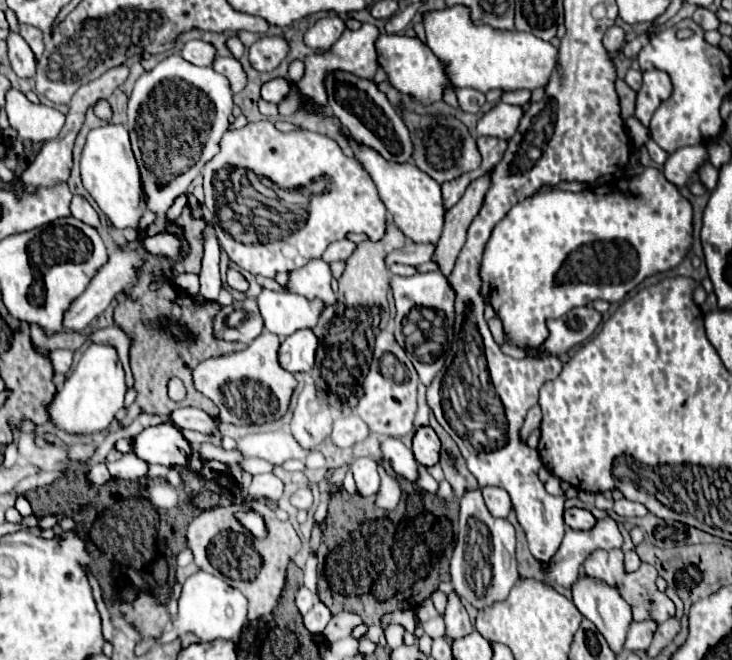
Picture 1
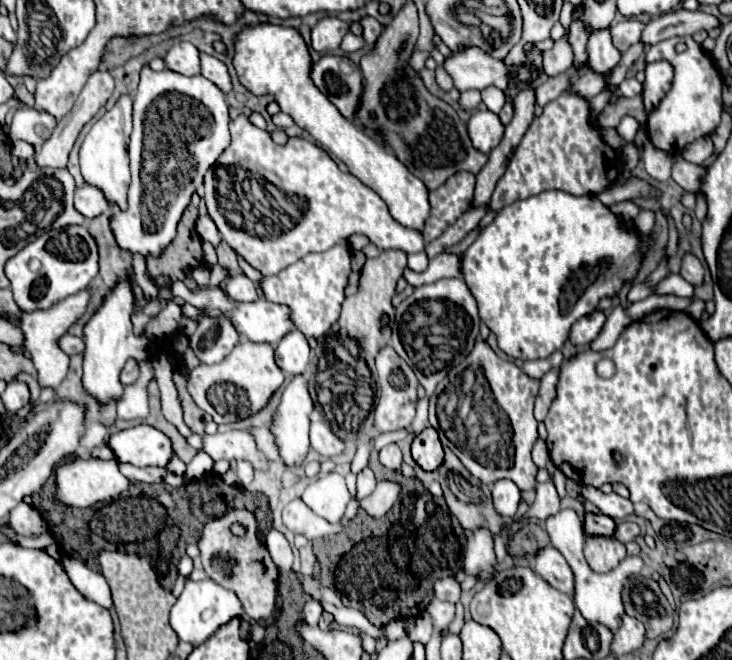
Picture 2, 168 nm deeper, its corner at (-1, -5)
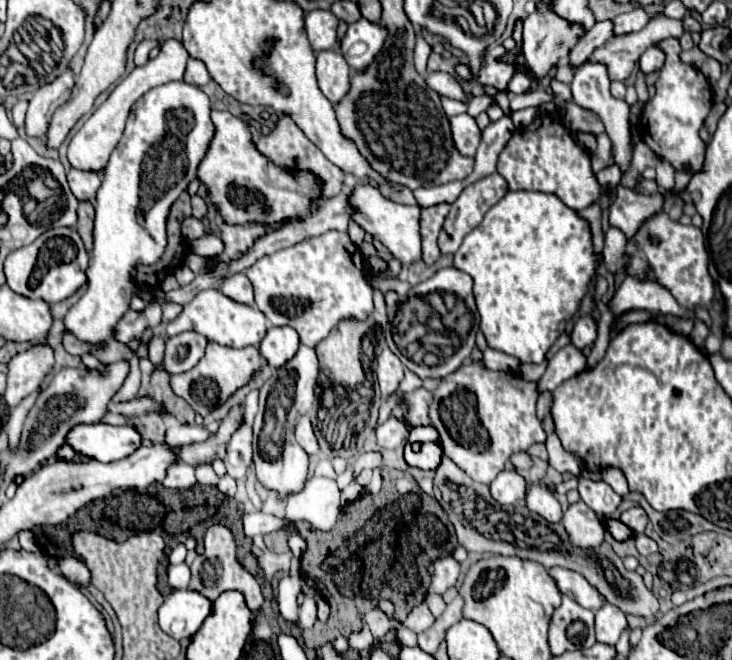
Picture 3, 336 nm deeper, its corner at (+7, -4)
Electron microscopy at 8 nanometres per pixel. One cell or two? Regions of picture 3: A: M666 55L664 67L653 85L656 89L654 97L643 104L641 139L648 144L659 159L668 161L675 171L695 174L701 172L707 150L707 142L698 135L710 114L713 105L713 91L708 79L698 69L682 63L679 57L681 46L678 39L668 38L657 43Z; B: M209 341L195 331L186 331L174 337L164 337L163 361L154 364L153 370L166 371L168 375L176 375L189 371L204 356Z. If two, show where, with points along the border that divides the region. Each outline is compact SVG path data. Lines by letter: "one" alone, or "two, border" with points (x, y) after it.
A: one
B: one

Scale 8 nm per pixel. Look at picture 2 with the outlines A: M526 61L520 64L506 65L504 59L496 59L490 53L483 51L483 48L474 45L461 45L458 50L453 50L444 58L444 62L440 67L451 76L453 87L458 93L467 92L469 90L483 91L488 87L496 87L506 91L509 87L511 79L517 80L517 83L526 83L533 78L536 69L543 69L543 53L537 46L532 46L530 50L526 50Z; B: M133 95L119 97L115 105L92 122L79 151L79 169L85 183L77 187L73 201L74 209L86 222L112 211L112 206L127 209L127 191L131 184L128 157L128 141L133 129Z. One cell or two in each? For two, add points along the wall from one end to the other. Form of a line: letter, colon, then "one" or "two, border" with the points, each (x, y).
A: one
B: two, border (85, 183), (92, 184), (111, 206)

